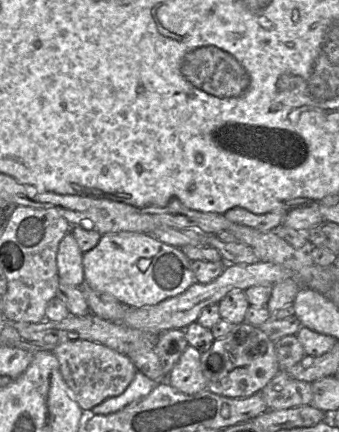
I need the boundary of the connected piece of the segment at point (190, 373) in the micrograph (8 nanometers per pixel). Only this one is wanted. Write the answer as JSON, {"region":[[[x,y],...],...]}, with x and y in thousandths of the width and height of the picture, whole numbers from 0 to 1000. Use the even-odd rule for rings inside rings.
{"region":[[[555,799],[493,870],[493,884],[531,907],[575,912],[608,900],[593,817]]]}

